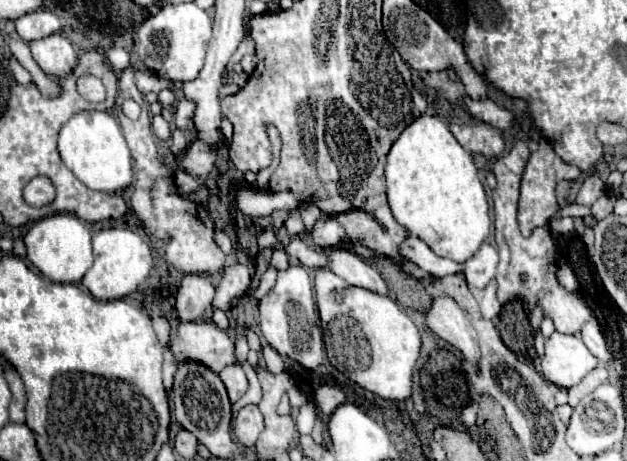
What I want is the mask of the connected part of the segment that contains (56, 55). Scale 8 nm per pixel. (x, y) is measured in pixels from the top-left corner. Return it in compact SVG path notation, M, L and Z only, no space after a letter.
M59 33L51 34L49 38L41 38L37 42L31 42L29 48L31 48L35 62L49 76L57 76L57 78L67 76L77 64L77 54L71 42Z

